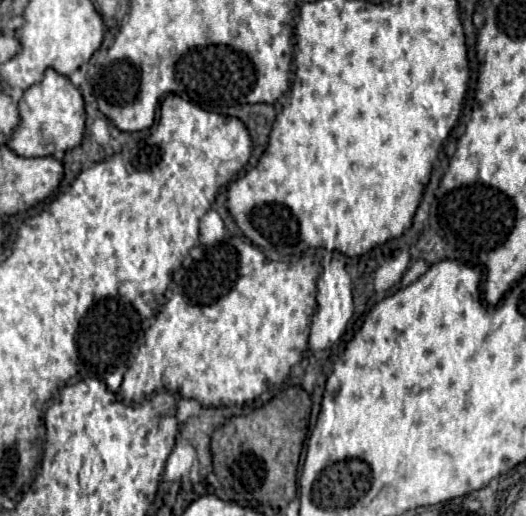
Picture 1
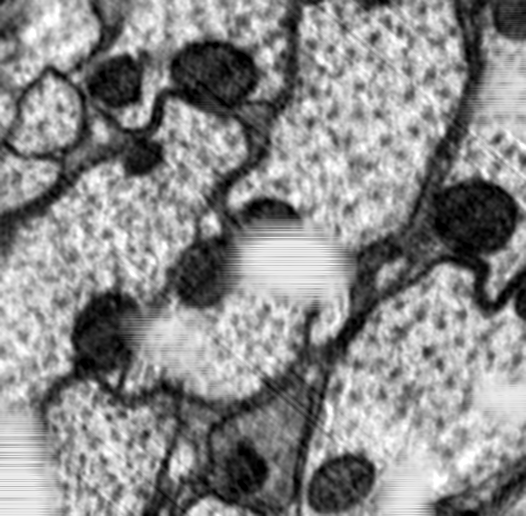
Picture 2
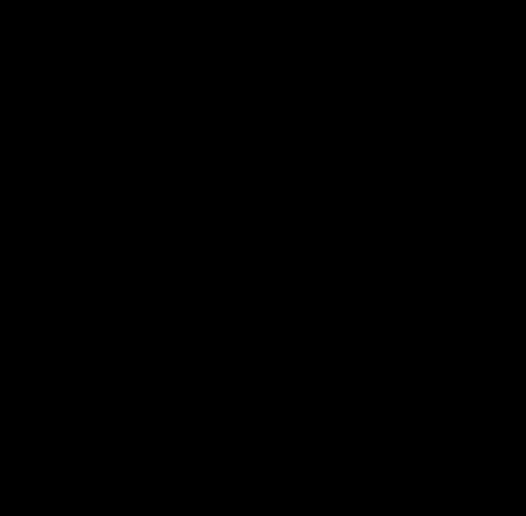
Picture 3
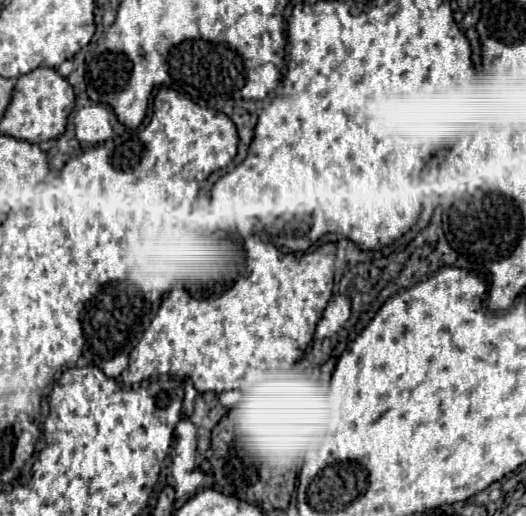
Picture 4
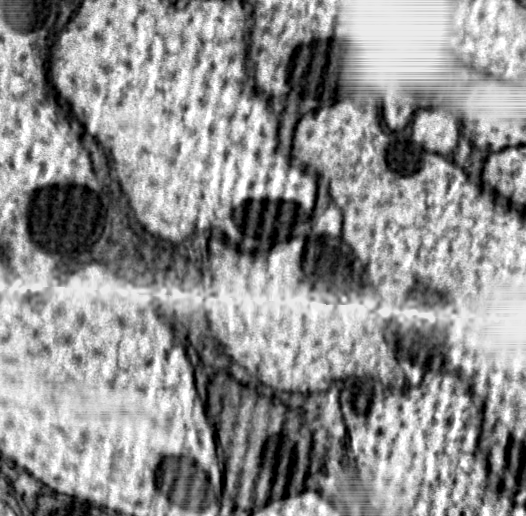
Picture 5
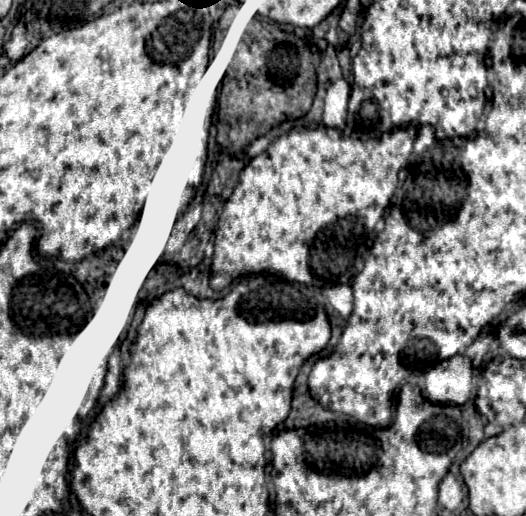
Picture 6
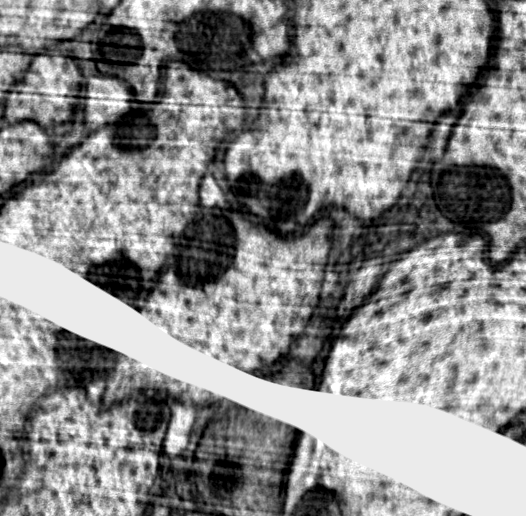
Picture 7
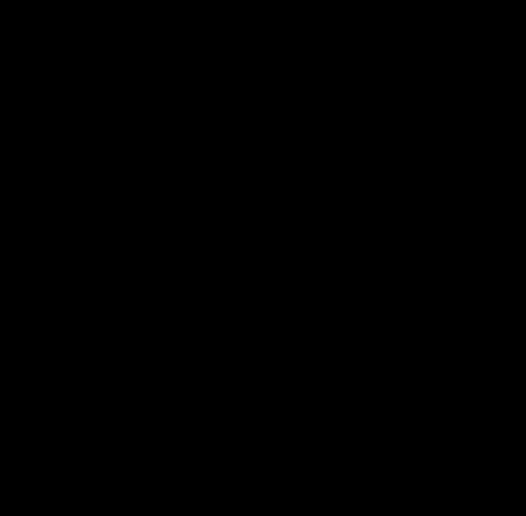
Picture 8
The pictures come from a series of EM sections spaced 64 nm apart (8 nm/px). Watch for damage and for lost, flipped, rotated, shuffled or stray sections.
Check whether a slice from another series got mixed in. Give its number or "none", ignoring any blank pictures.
none

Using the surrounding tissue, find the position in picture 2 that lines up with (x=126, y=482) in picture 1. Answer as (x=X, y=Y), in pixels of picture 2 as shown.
(x=126, y=482)

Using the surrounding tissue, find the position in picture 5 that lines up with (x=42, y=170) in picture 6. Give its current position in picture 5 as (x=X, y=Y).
(x=51, y=355)

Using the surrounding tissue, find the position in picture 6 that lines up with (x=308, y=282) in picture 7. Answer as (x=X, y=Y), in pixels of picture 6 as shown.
(x=229, y=238)

